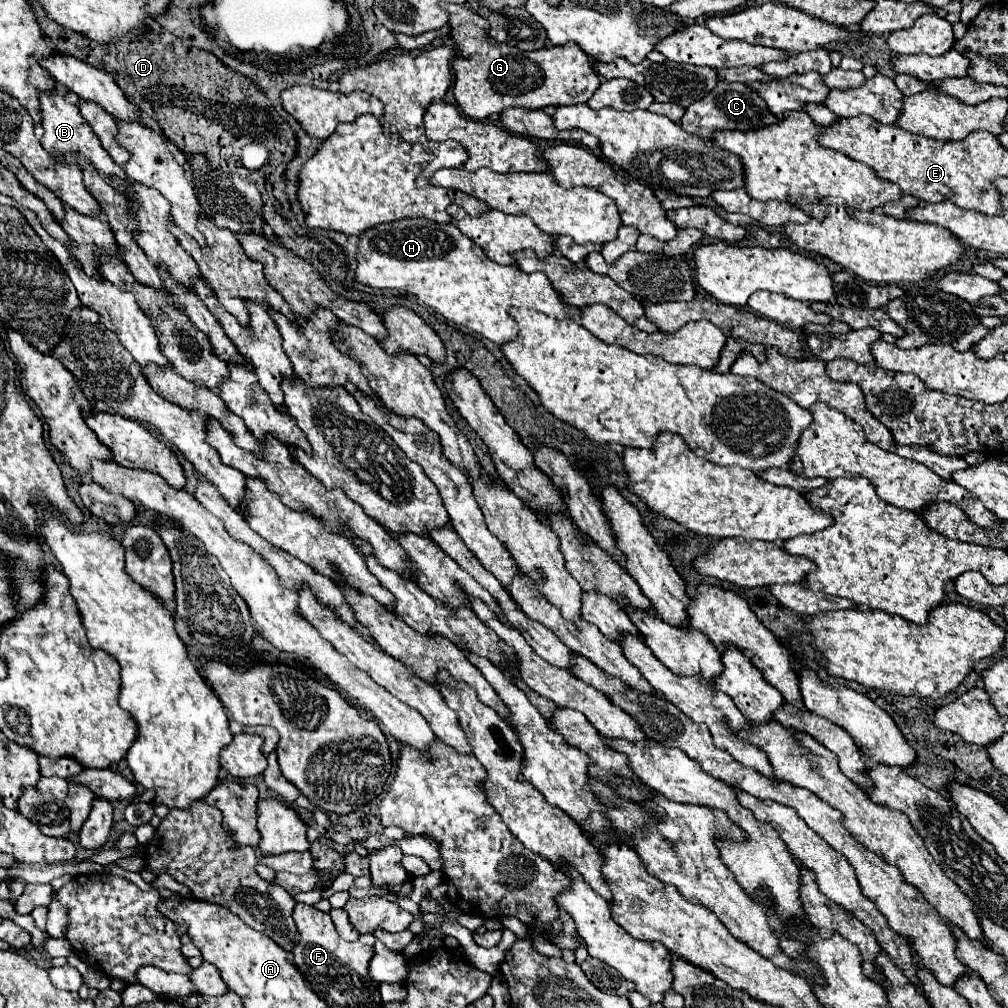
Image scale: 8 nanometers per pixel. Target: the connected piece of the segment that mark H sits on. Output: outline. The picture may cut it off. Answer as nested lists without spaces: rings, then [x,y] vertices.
[[[398,220],[394,224],[380,224],[378,228],[370,228],[370,232],[364,232],[360,238],[356,280],[372,288],[396,288],[414,294],[424,304],[442,314],[446,320],[472,328],[494,344],[506,344],[518,338],[520,324],[510,316],[510,309],[538,311],[553,320],[579,320],[582,314],[580,308],[564,302],[564,298],[558,290],[554,290],[546,274],[526,274],[518,266],[500,266],[486,256],[484,248],[480,248],[474,240],[454,228],[454,224],[438,224],[432,220]]]

